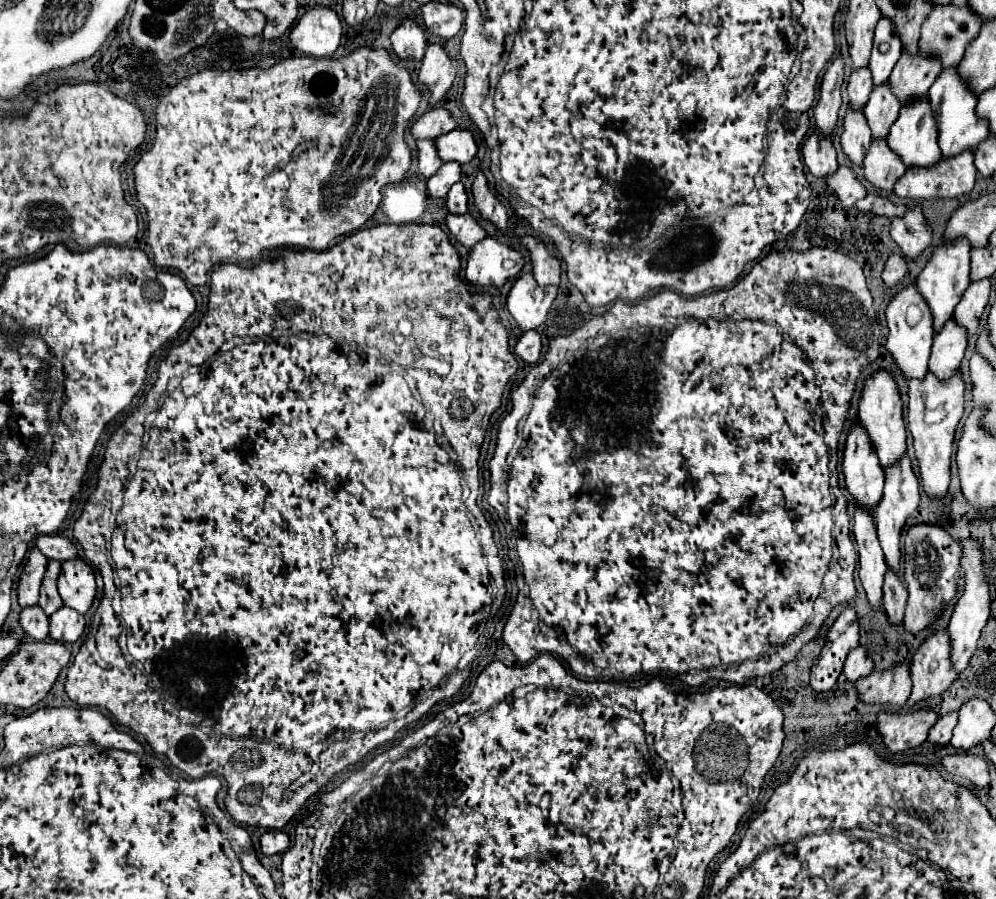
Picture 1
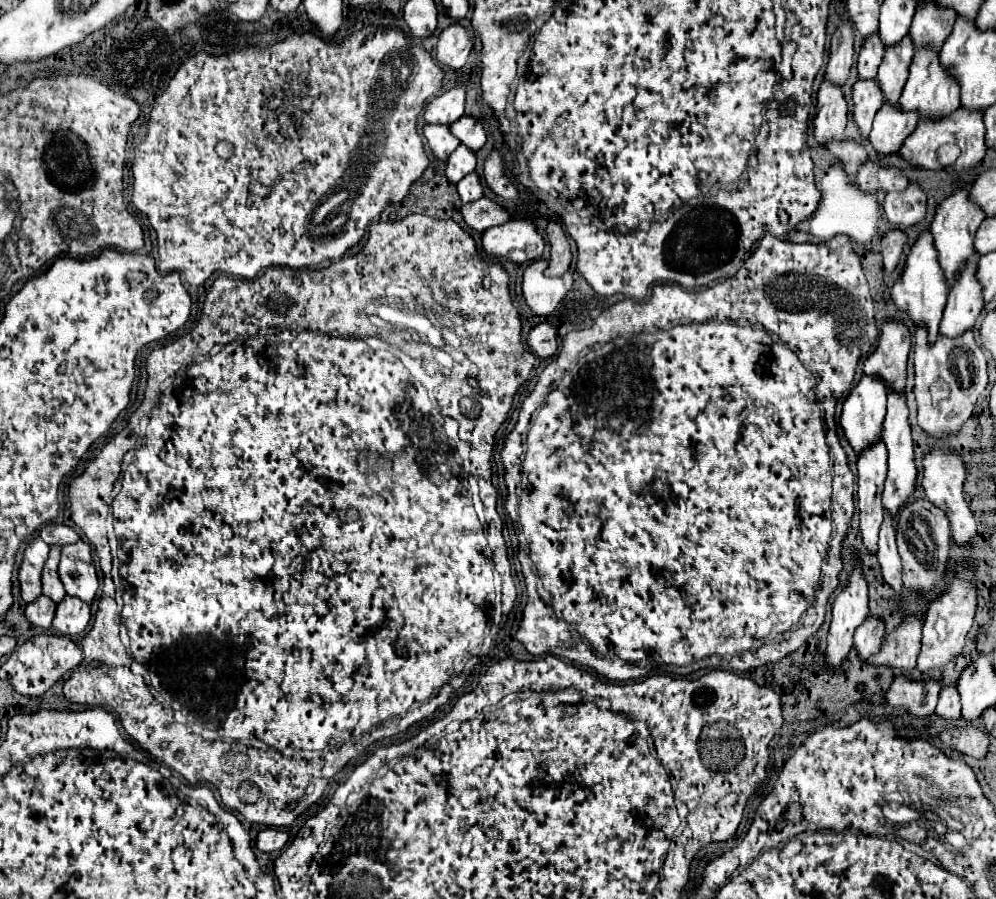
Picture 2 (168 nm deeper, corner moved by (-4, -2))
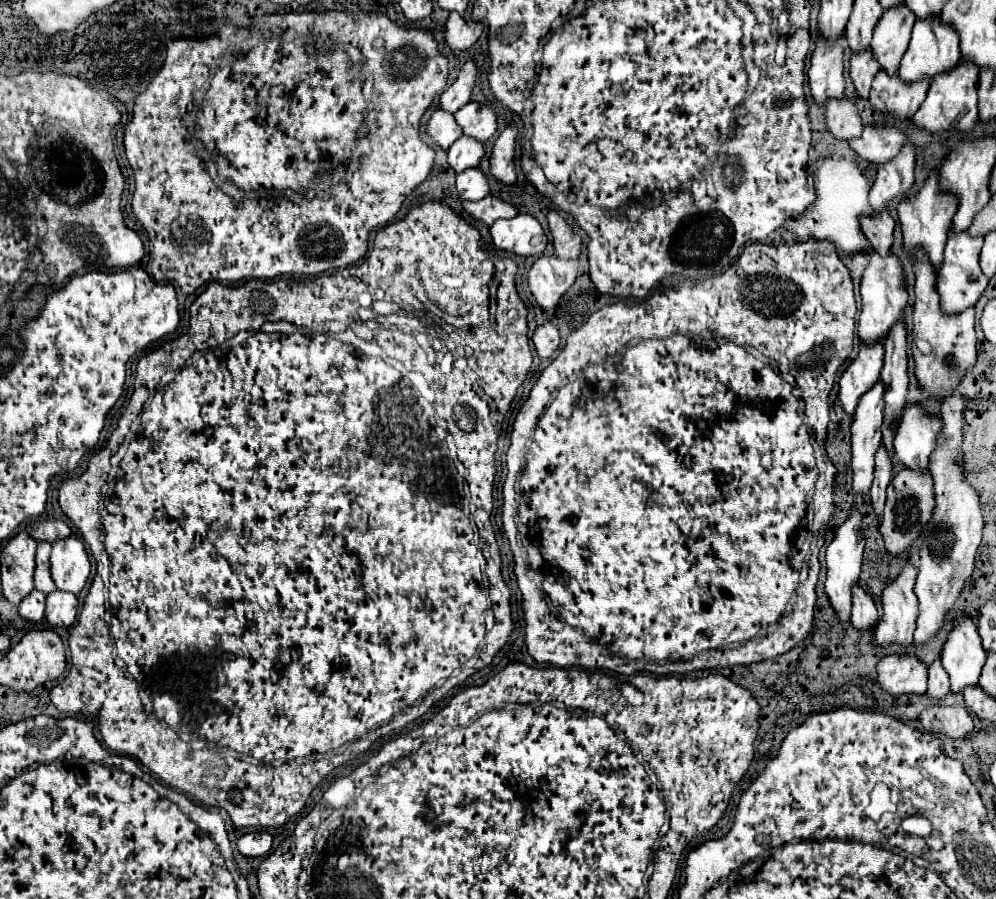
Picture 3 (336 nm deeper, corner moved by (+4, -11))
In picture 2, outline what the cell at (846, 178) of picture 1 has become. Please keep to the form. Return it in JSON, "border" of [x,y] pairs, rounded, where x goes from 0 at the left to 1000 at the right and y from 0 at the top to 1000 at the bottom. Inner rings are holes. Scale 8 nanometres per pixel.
{"border":[[[844,155],[844,159],[832,159],[830,164],[842,179],[846,179],[848,190],[852,195],[852,199],[860,197],[862,184],[868,179],[868,175],[872,172],[868,161],[856,157],[856,155]]]}

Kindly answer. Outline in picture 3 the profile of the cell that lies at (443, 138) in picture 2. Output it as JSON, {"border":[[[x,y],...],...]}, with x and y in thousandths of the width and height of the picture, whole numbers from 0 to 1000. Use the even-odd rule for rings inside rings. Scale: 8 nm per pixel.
{"border":[[[441,120],[433,127],[429,136],[429,149],[433,151],[435,160],[443,167],[451,167],[453,160],[463,154],[463,142],[459,142],[459,136],[451,125],[443,125]]]}

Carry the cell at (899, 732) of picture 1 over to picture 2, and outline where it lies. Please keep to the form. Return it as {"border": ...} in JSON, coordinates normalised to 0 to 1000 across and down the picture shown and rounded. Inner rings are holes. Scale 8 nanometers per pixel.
{"border":[[[899,753],[891,769],[891,782],[895,786],[907,786],[917,798],[933,798],[939,791],[945,760],[939,755],[919,758],[913,753]]]}

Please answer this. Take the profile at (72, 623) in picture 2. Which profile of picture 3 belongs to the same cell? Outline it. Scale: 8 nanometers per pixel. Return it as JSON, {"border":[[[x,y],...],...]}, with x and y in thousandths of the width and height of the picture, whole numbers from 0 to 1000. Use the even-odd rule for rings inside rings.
{"border":[[[55,656],[53,663],[47,663],[45,692],[49,699],[69,699],[77,690],[77,665],[69,659]]]}

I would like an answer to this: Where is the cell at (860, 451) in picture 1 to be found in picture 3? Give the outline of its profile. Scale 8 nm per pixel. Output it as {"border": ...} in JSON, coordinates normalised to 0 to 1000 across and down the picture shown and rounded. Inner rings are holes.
{"border":[[[864,383],[864,389],[860,398],[854,403],[854,407],[844,416],[842,423],[842,447],[846,458],[856,465],[860,449],[868,436],[872,436],[883,425],[883,414],[887,409],[887,385],[881,383],[877,387],[868,387]]]}

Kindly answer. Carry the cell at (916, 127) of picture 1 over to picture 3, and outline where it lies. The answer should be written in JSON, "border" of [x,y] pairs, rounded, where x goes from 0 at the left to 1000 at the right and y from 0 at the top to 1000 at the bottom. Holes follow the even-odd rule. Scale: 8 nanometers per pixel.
{"border":[[[921,22],[917,29],[913,53],[905,67],[903,87],[911,93],[925,91],[925,89],[937,91],[941,82],[959,78],[963,71],[961,67],[963,67],[963,53],[961,53],[961,38],[957,38],[957,31],[949,31],[945,22],[941,22],[941,27],[933,27],[933,22]]]}

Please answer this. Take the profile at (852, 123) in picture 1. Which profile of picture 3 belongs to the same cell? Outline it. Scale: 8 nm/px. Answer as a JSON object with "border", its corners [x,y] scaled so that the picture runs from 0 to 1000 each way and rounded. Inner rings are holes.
{"border":[[[872,58],[872,62],[854,62],[854,76],[852,76],[852,85],[858,93],[860,107],[866,111],[872,111],[872,102],[874,102],[874,93],[881,85],[883,76],[881,69],[877,67],[877,60]]]}

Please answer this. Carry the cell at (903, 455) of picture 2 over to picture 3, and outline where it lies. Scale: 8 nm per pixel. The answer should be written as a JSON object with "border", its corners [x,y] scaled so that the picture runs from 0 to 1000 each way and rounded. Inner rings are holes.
{"border":[[[905,356],[901,365],[889,378],[889,405],[885,412],[885,425],[889,429],[889,456],[887,456],[887,496],[897,509],[897,487],[901,483],[901,474],[905,469],[905,461],[911,452],[909,440],[913,432],[911,418],[911,367]]]}

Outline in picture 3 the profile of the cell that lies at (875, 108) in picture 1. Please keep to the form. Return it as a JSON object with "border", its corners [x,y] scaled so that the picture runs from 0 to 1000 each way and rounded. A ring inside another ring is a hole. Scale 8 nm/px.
{"border":[[[903,9],[903,13],[889,13],[885,27],[881,27],[881,36],[877,36],[874,56],[885,78],[897,85],[903,76],[903,69],[913,51],[917,18],[913,18],[911,9]]]}

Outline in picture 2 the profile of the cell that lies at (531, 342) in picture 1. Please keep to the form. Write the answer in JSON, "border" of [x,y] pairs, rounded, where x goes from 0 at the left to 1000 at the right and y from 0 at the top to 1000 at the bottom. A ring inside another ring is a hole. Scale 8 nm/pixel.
{"border":[[[551,357],[537,362],[529,375],[529,382],[539,397],[553,397],[559,390],[559,364]]]}

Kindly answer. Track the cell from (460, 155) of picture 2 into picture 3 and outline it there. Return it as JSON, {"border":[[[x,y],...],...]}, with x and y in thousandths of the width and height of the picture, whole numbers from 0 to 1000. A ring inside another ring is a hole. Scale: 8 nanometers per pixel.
{"border":[[[463,151],[455,165],[451,165],[449,169],[449,180],[453,185],[453,189],[457,189],[457,194],[475,187],[481,182],[481,176],[487,171],[485,160],[479,160],[475,156],[469,156],[467,151]]]}

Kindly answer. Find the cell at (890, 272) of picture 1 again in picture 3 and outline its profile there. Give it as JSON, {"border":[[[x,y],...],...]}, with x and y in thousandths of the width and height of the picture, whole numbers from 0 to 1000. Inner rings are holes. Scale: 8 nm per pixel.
{"border":[[[885,236],[885,240],[868,240],[864,242],[864,254],[868,258],[868,265],[874,269],[877,278],[883,285],[891,285],[897,271],[897,254],[899,247],[893,240],[893,236]]]}

